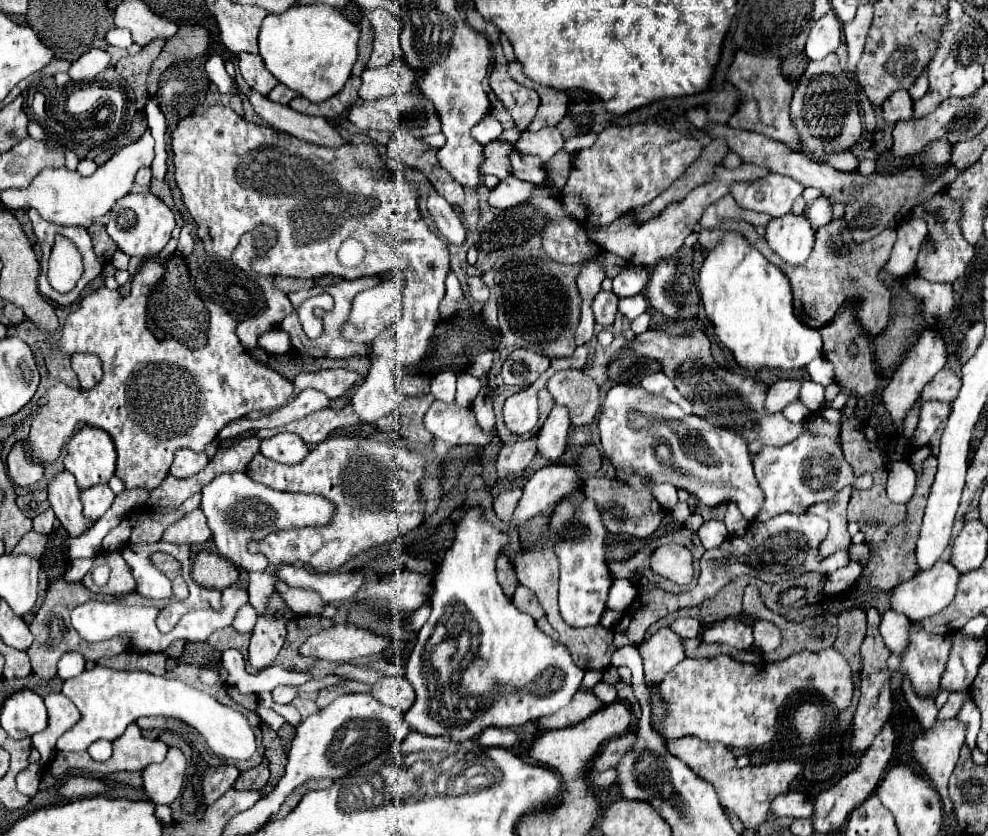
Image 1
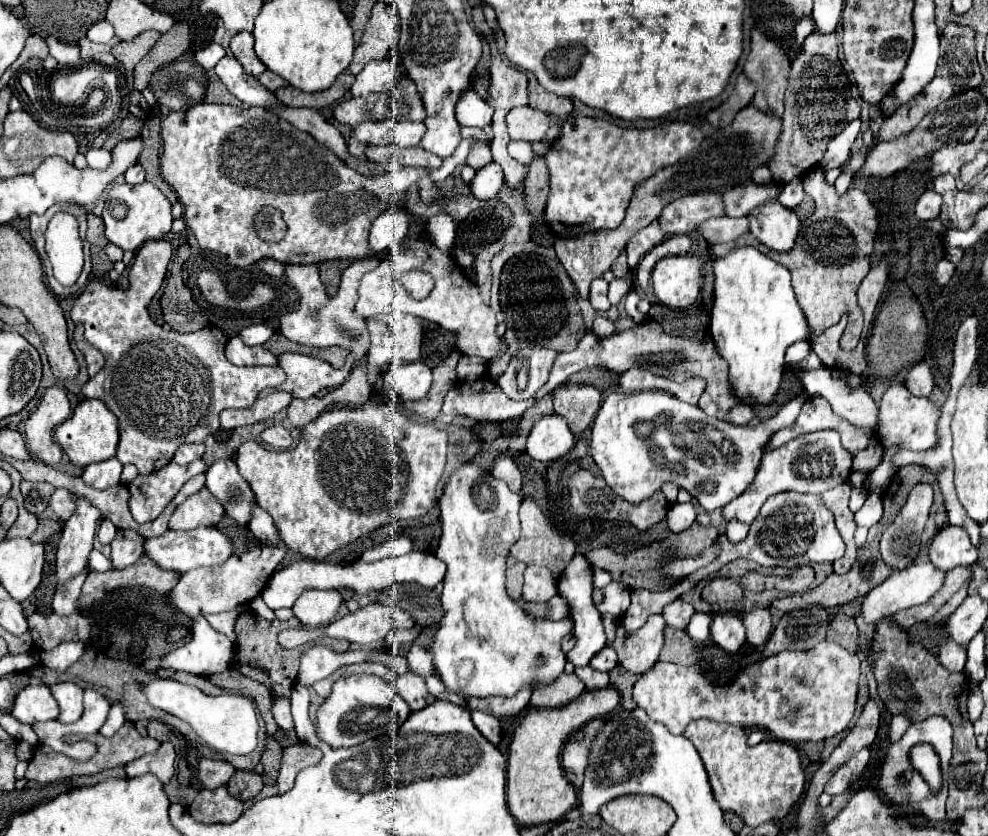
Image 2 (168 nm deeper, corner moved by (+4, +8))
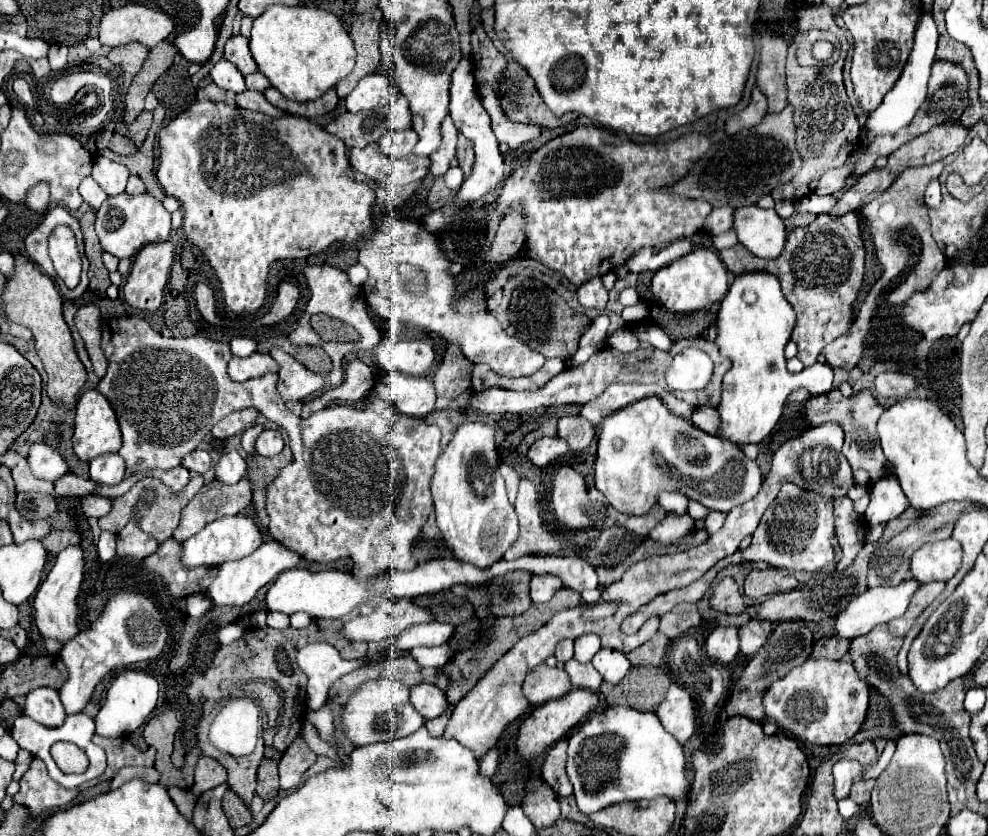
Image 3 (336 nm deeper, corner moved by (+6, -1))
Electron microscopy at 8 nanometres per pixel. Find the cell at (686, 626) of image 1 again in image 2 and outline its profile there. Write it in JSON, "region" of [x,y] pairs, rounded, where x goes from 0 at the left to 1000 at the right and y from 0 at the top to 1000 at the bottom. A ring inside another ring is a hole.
{"region":[[[684,717],[682,721],[676,721],[670,731],[674,748],[676,750],[684,750],[684,752],[694,752],[698,745],[698,738],[702,736],[702,726],[696,719]]]}

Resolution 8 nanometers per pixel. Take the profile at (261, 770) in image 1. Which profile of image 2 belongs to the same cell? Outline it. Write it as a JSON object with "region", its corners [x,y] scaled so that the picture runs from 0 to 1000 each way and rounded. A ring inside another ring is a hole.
{"region":[[[239,922],[231,934],[231,949],[243,958],[257,956],[265,946],[265,941],[265,927],[259,927],[257,922]]]}

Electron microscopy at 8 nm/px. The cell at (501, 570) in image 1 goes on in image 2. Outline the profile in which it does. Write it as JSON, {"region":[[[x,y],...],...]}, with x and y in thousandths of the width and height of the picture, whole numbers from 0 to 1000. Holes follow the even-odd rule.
{"region":[[[518,664],[514,666],[514,678],[512,678],[512,707],[514,707],[514,712],[516,712],[520,719],[524,719],[524,717],[528,714],[528,697],[530,697],[528,688],[530,688],[530,681],[532,681],[532,676],[530,676],[528,671],[520,669]]]}

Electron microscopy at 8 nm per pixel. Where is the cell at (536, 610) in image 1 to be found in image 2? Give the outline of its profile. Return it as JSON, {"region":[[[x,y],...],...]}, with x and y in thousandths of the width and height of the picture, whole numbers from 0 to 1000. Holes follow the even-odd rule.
{"region":[[[555,678],[532,681],[528,719],[555,719],[563,709],[565,709],[565,695]]]}

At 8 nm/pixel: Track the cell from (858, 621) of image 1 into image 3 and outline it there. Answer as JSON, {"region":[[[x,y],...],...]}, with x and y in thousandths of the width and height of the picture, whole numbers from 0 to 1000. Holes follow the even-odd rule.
{"region":[[[834,761],[824,768],[822,773],[822,787],[840,787],[840,789],[850,789],[862,766],[854,766],[852,761]]]}

